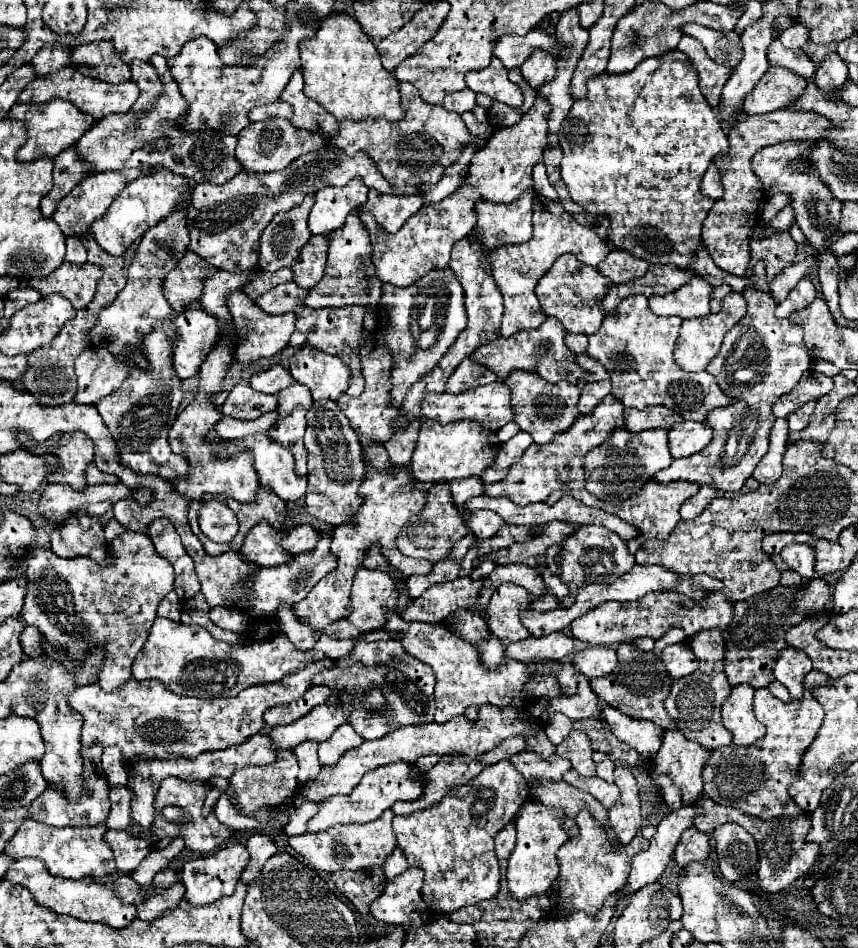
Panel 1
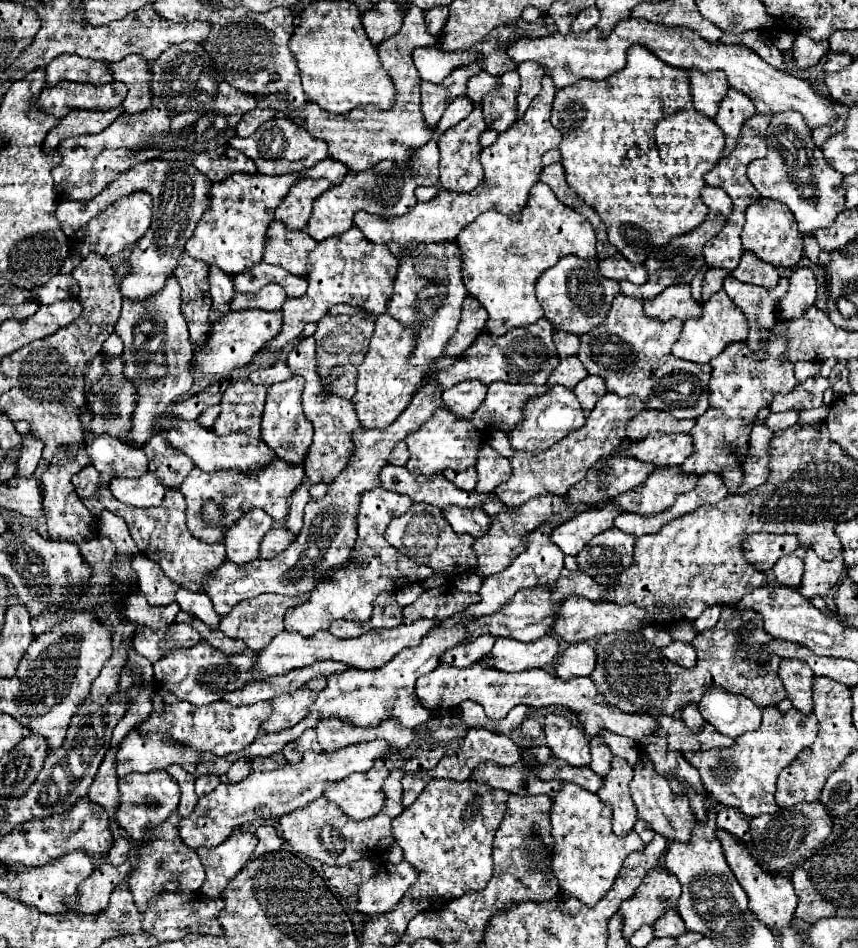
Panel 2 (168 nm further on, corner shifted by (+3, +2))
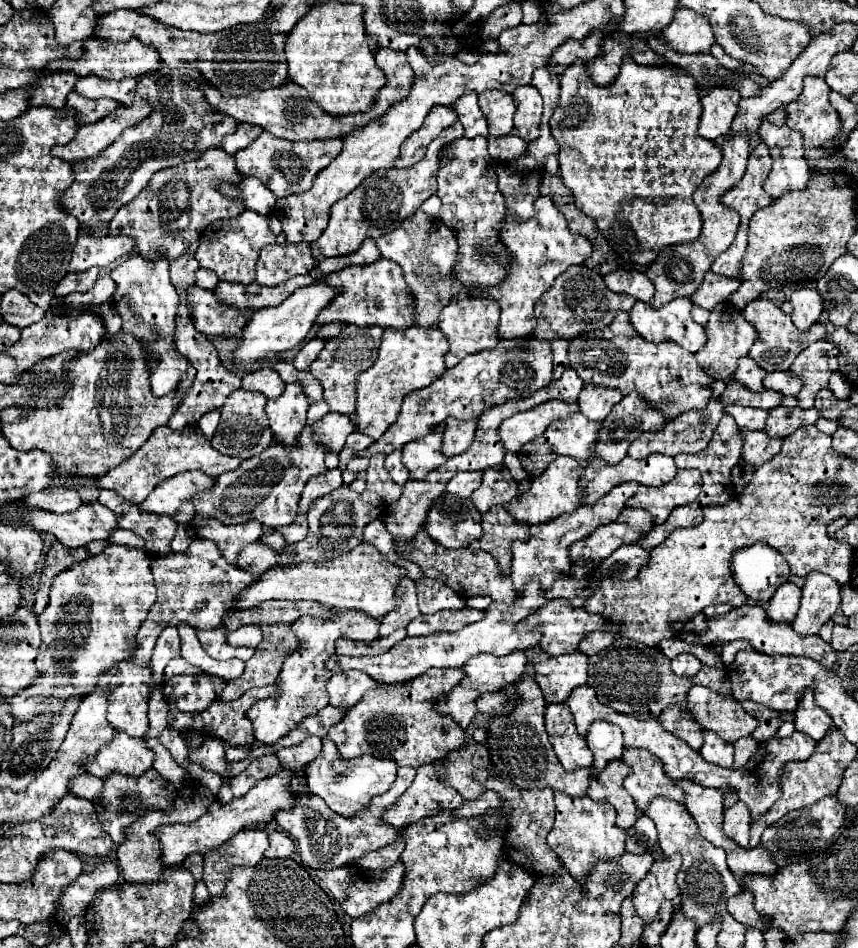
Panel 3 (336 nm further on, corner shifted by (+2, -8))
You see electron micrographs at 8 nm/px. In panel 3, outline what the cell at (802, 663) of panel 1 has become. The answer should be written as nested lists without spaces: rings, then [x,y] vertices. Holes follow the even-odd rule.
[[[808,691],[808,693],[798,701],[794,727],[796,727],[796,731],[806,733],[806,735],[812,737],[814,741],[822,741],[822,737],[834,727],[832,717],[830,717],[822,707],[816,707],[814,697],[812,697],[812,691]]]

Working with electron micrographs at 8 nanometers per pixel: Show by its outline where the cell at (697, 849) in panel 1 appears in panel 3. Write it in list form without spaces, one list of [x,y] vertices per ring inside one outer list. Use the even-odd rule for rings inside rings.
[[[624,749],[622,761],[630,765],[632,773],[624,779],[626,791],[634,797],[640,811],[648,807],[654,797],[668,797],[676,801],[684,801],[684,793],[676,787],[674,781],[664,773],[660,759],[650,751]]]

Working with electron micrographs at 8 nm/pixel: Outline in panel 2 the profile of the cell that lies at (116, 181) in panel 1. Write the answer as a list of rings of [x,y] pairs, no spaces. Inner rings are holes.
[[[143,161],[115,177],[99,197],[91,201],[61,201],[57,207],[57,219],[67,237],[73,231],[81,229],[83,223],[91,221],[97,213],[101,213],[107,205],[111,205],[117,197],[125,197],[133,191],[147,191],[153,197],[153,221],[149,231],[137,241],[129,255],[131,271],[121,279],[121,295],[129,301],[143,301],[163,289],[169,277],[173,277],[175,265],[185,251],[187,239],[193,235],[197,221],[207,209],[211,181],[199,173],[193,165],[185,161]]]

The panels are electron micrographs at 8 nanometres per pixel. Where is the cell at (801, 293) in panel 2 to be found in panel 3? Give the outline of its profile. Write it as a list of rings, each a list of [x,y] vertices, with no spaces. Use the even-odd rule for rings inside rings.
[[[798,289],[798,291],[794,291],[790,303],[794,305],[792,321],[800,331],[806,331],[810,325],[814,325],[820,319],[822,311],[824,311],[822,299],[820,299],[818,291],[814,291],[814,289]]]

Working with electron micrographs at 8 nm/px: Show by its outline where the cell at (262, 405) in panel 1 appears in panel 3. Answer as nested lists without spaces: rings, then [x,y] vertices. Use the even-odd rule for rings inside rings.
[[[244,389],[234,391],[226,399],[226,403],[222,407],[220,425],[216,429],[216,435],[212,437],[214,449],[218,449],[224,455],[238,457],[238,459],[250,459],[250,457],[262,453],[272,443],[272,439],[274,439],[272,431],[268,427],[268,417],[264,413],[266,401],[268,399],[264,395],[254,393],[254,391],[244,391]]]

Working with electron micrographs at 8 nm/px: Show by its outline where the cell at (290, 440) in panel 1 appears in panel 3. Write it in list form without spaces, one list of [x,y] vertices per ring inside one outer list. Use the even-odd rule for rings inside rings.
[[[292,383],[284,387],[284,393],[266,403],[266,415],[270,419],[270,429],[276,439],[284,445],[296,445],[296,439],[306,425],[308,399],[300,387],[300,383]]]

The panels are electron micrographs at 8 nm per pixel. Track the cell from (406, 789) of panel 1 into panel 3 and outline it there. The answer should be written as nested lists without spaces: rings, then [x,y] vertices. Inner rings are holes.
[[[324,737],[322,753],[306,767],[306,783],[308,783],[308,789],[314,795],[322,797],[332,811],[344,817],[350,817],[352,813],[362,811],[374,795],[382,795],[390,789],[396,777],[396,769],[398,765],[392,763],[390,759],[378,759],[372,755],[362,755],[356,759],[342,759],[336,745],[330,743],[328,737]]]

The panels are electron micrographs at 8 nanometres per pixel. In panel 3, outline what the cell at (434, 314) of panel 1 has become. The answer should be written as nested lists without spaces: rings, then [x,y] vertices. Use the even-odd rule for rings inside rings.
[[[416,209],[396,231],[380,237],[376,247],[384,259],[390,259],[402,267],[404,279],[416,295],[416,325],[434,325],[442,307],[446,307],[452,297],[460,293],[460,283],[452,277],[452,267],[458,259],[458,243],[454,233],[440,221],[440,217],[432,217]]]

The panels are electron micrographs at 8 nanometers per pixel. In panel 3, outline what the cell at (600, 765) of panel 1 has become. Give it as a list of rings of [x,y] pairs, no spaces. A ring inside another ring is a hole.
[[[596,721],[592,727],[588,727],[586,743],[594,753],[594,765],[598,771],[608,765],[608,761],[622,757],[624,751],[624,741],[622,741],[622,731],[620,727],[614,727],[612,723]]]

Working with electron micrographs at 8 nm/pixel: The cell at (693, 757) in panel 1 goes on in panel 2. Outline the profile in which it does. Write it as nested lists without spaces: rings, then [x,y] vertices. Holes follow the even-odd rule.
[[[661,715],[657,717],[657,721],[659,721],[659,727],[663,727],[667,733],[667,749],[679,751],[679,753],[699,751],[699,741],[691,733],[691,729],[683,725],[683,721],[669,715]]]

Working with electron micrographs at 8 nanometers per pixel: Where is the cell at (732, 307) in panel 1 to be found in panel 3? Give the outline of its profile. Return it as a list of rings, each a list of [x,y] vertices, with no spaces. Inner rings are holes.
[[[720,303],[710,311],[710,321],[706,323],[706,335],[708,341],[706,345],[696,353],[696,359],[700,363],[700,367],[712,377],[712,379],[722,379],[728,381],[732,379],[734,367],[738,363],[740,357],[746,357],[752,343],[756,341],[756,329],[744,319],[742,313],[736,311],[736,307],[732,307],[732,303]],[[716,321],[718,321],[718,339],[716,339]]]

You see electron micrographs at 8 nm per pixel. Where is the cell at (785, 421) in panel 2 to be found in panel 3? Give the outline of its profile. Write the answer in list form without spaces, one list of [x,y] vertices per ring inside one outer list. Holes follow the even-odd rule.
[[[740,429],[740,437],[744,439],[742,459],[756,465],[756,467],[760,467],[768,459],[772,459],[782,447],[782,439],[772,439],[764,431],[744,431],[744,429]]]

